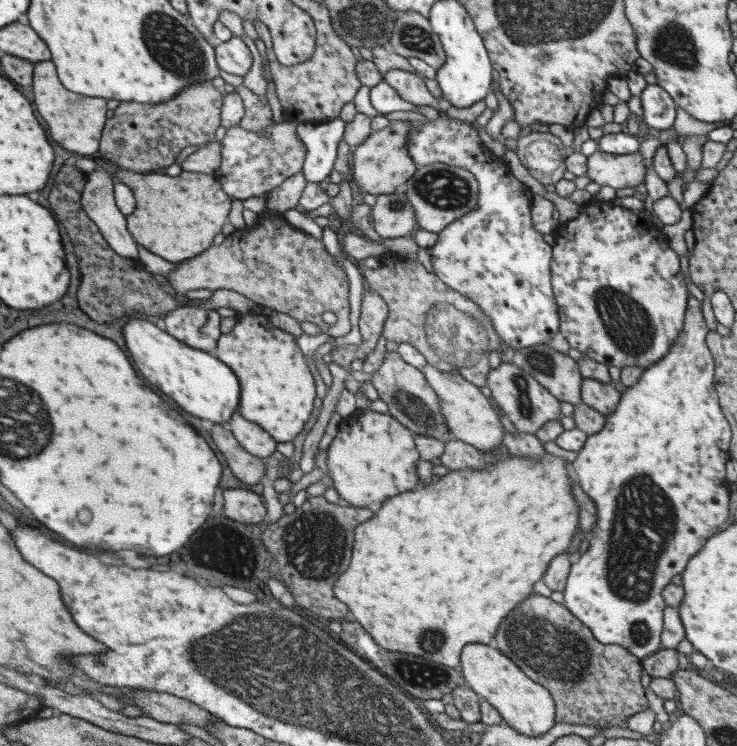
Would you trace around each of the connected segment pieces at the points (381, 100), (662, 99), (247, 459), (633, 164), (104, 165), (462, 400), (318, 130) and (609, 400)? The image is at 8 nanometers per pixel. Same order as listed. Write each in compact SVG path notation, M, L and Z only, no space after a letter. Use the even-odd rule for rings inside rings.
M382 80L370 88L369 100L371 106L373 106L379 115L384 115L388 112L397 112L397 110L411 110L420 112L427 119L433 119L438 114L437 108L422 105L417 106L401 100L401 97L395 90Z
M647 84L640 95L642 122L654 130L671 129L676 115L676 105L657 84Z
M213 424L210 434L215 442L215 448L223 454L231 473L238 481L245 485L256 485L259 482L264 482L262 460L260 457L245 452L227 425Z
M596 150L586 158L586 174L591 182L600 186L610 186L611 188L640 188L646 175L646 166L644 165L644 156L637 150L629 154L611 154Z
M94 157L97 164L93 171L86 175L86 181L80 194L80 205L83 212L89 217L91 222L95 223L100 235L105 239L105 242L111 247L113 252L116 252L119 256L135 259L137 258L137 248L135 248L135 242L131 240L131 236L127 234L126 218L114 203L112 172L117 169L113 164L101 160L101 158Z
M427 364L421 372L438 396L438 407L452 438L470 444L480 451L501 446L504 429L496 412L489 405L489 400L479 391L478 386L461 375L444 373Z
M341 119L326 122L296 123L295 133L306 153L300 171L307 183L319 183L329 176L337 154L337 145L345 129Z
M582 379L580 402L606 417L617 406L620 393L610 383L601 383L593 379Z

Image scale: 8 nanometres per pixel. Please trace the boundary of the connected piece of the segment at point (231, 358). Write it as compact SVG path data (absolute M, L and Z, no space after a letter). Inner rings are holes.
M242 316L230 332L220 334L215 358L235 374L240 386L237 412L260 426L276 442L289 442L301 432L311 414L315 382L293 335L274 328L259 316Z

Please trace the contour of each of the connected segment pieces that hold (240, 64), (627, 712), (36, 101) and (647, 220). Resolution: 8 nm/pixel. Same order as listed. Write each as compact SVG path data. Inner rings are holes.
M231 36L231 39L223 43L216 42L213 46L218 69L240 77L249 72L253 58L241 38Z
M529 594L499 623L495 634L495 648L512 660L532 681L543 685L554 700L554 722L586 724L595 728L626 728L626 720L636 712L647 709L647 700L639 681L641 660L625 647L604 645L591 631L571 615L562 604L549 597Z
M49 60L35 64L31 88L33 88L33 92L31 92L33 94L33 106L35 106L37 114L45 120L47 132L51 134L51 138L65 150L73 150L83 157L94 157L107 118L105 115L107 112L105 108L106 99L75 96L75 94L67 92L59 84L59 80L55 76L55 68Z
M592 201L581 206L577 217L565 222L565 230L566 232L561 234L560 241L552 247L552 257L549 263L550 285L558 308L558 332L561 333L561 336L565 338L571 348L583 352L587 357L605 364L607 367L617 366L617 368L623 368L625 366L635 366L643 369L661 360L670 351L671 345L679 338L689 295L680 272L678 255L669 248L666 236L661 229L658 229L652 219L642 212L632 213L627 209L617 207L611 201Z

